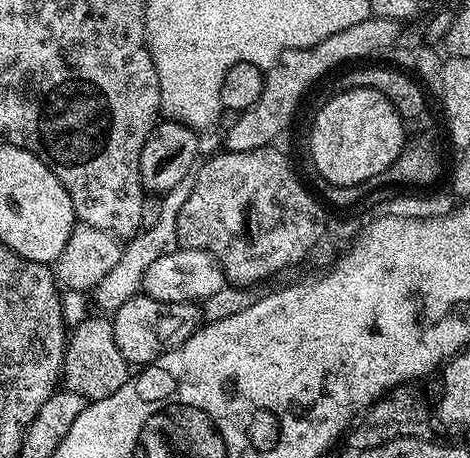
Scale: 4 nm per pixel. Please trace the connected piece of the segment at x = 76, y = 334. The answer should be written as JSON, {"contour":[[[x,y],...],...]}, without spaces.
{"contour":[[[103,318],[83,319],[73,327],[63,355],[62,382],[66,390],[79,394],[86,401],[104,399],[117,393],[117,389],[121,389],[129,378],[129,364],[125,357],[121,357],[117,341],[113,341],[110,318]]]}

